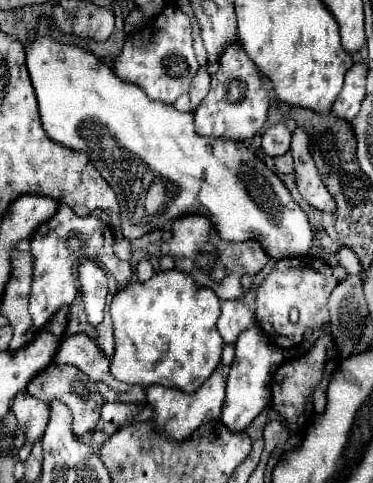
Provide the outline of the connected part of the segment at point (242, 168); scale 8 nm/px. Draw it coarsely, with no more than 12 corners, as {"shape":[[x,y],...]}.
{"shape":[[25,47],[43,129],[115,189],[125,239],[195,213],[273,259],[313,231],[243,143],[113,65]]}

